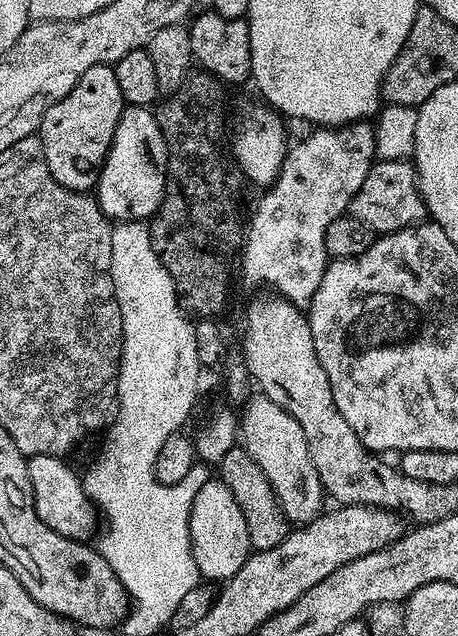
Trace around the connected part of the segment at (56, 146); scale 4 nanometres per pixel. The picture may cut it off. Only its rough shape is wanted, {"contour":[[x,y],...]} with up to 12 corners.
{"contour":[[113,66],[87,68],[39,137],[63,188],[89,192],[126,105]]}

